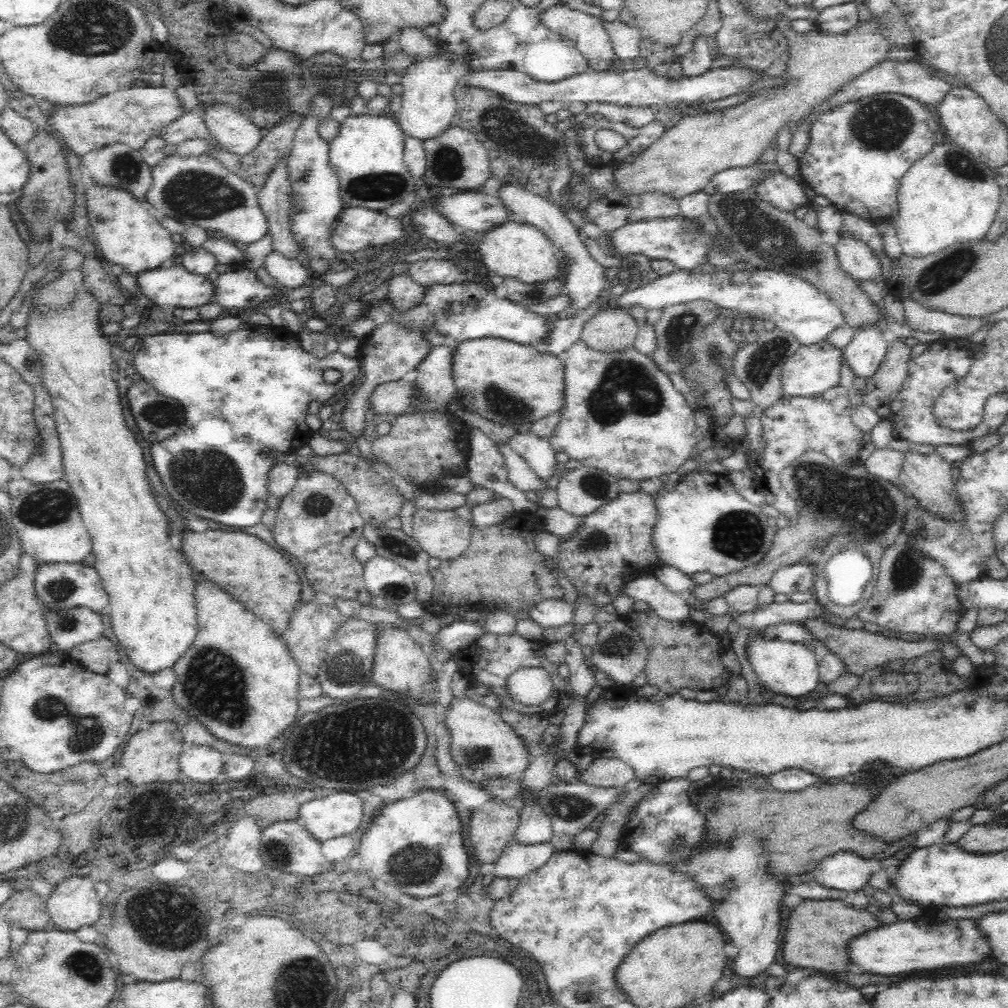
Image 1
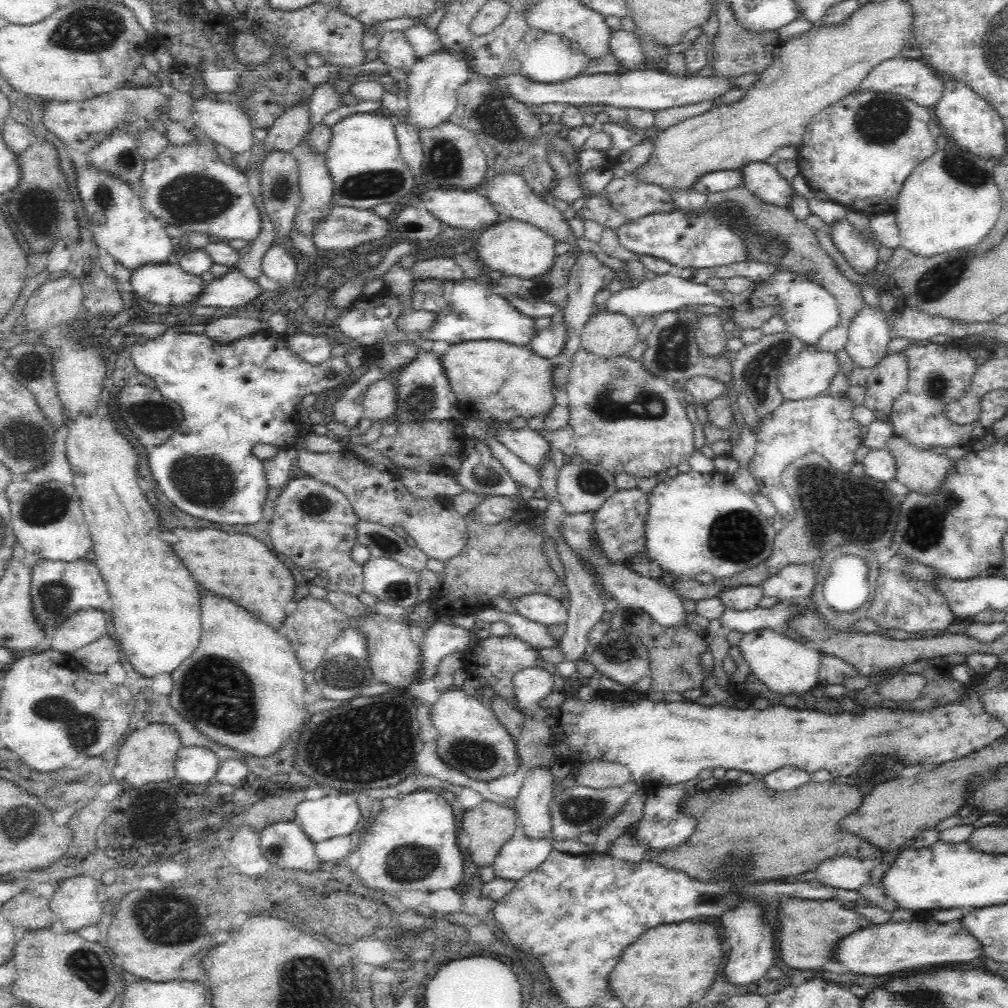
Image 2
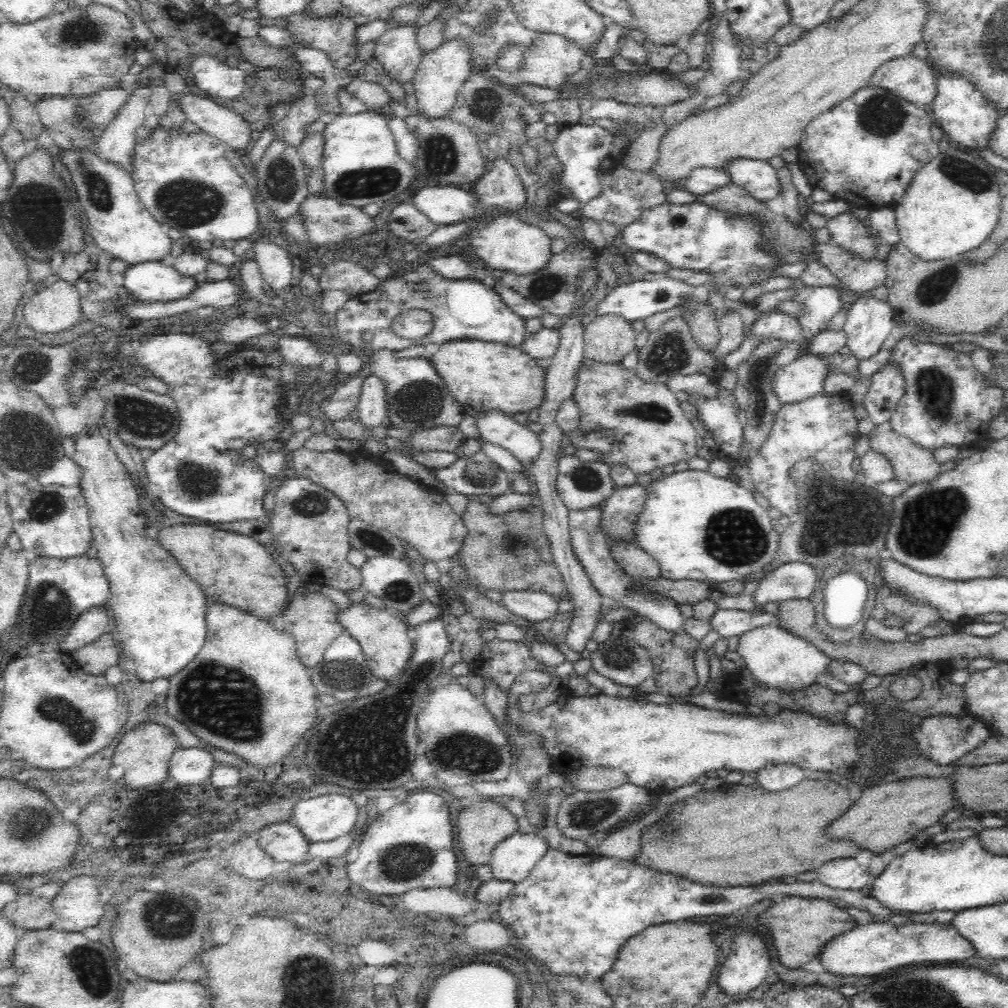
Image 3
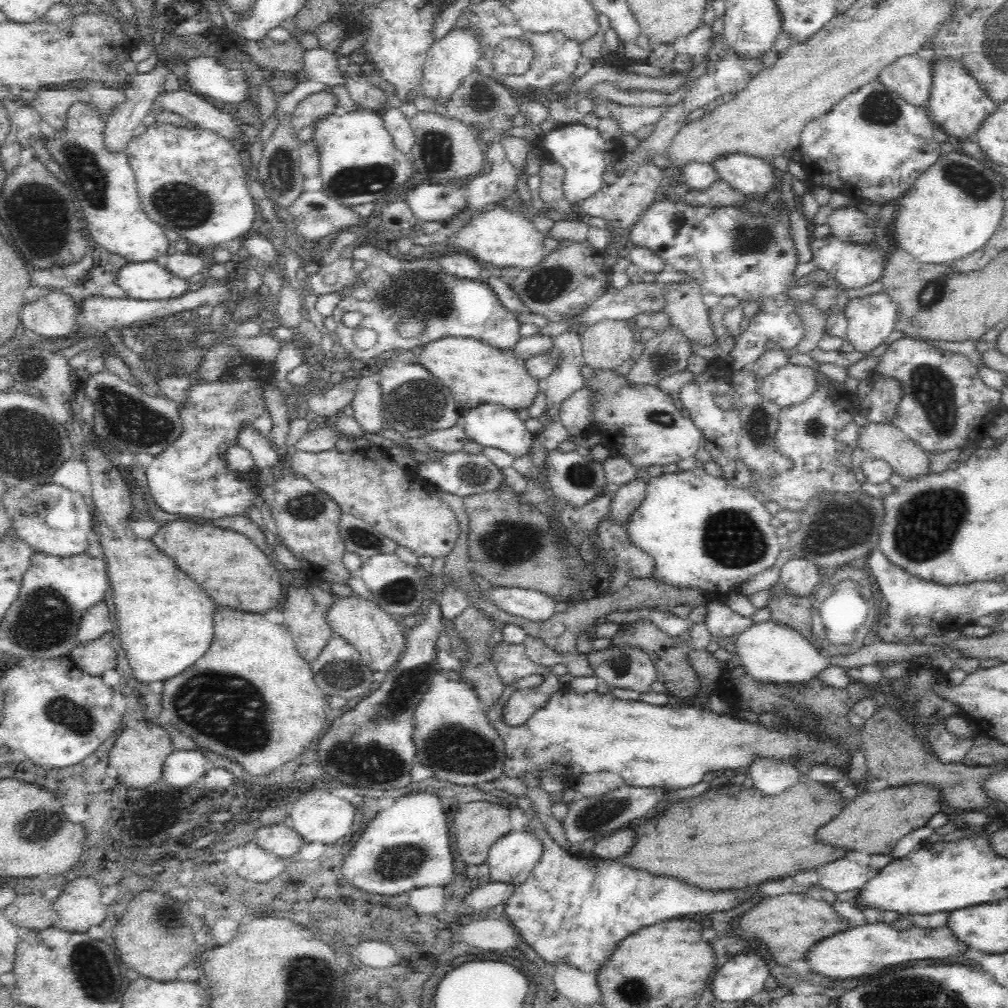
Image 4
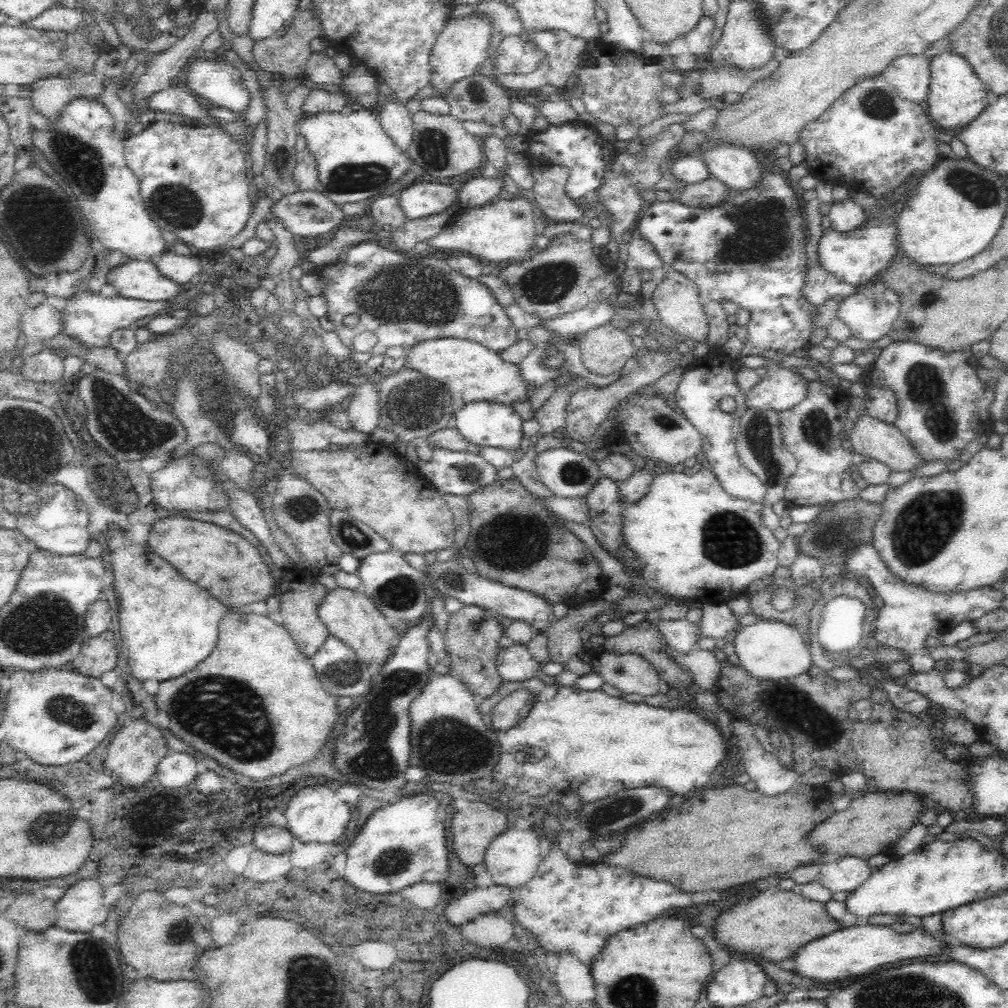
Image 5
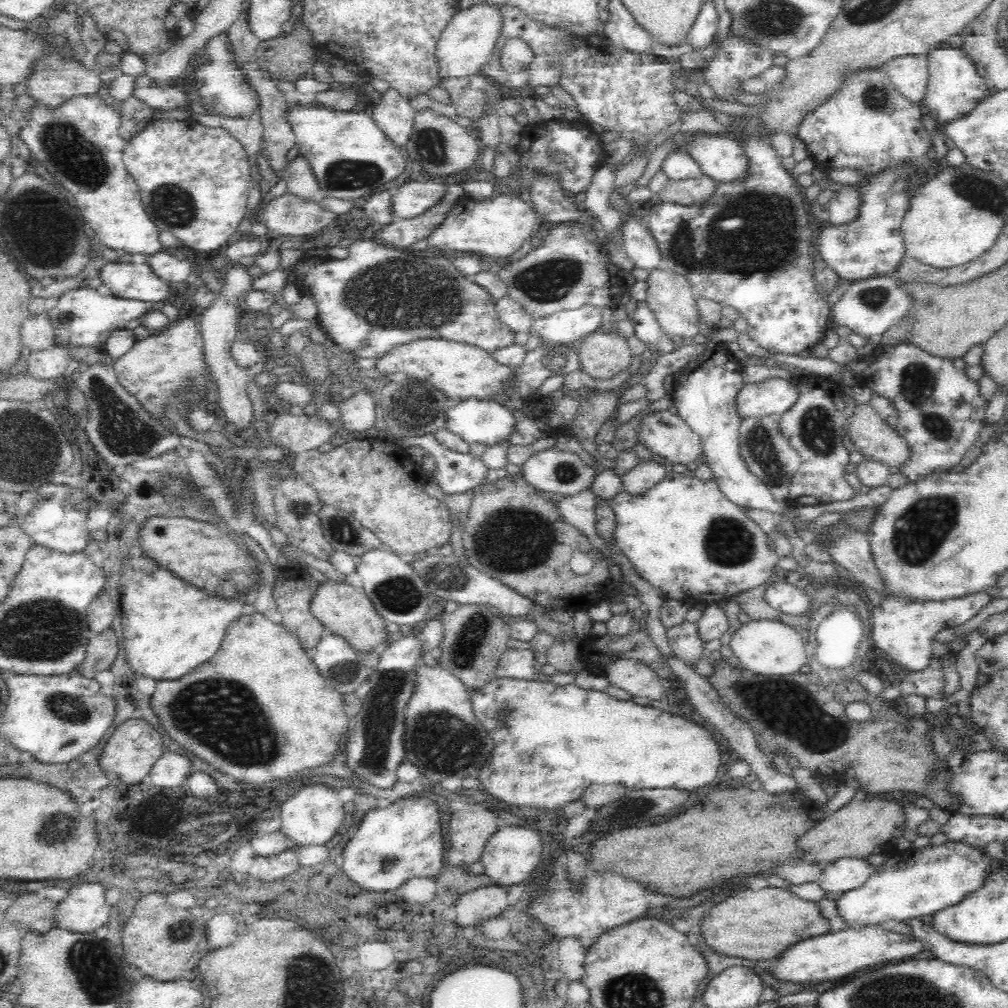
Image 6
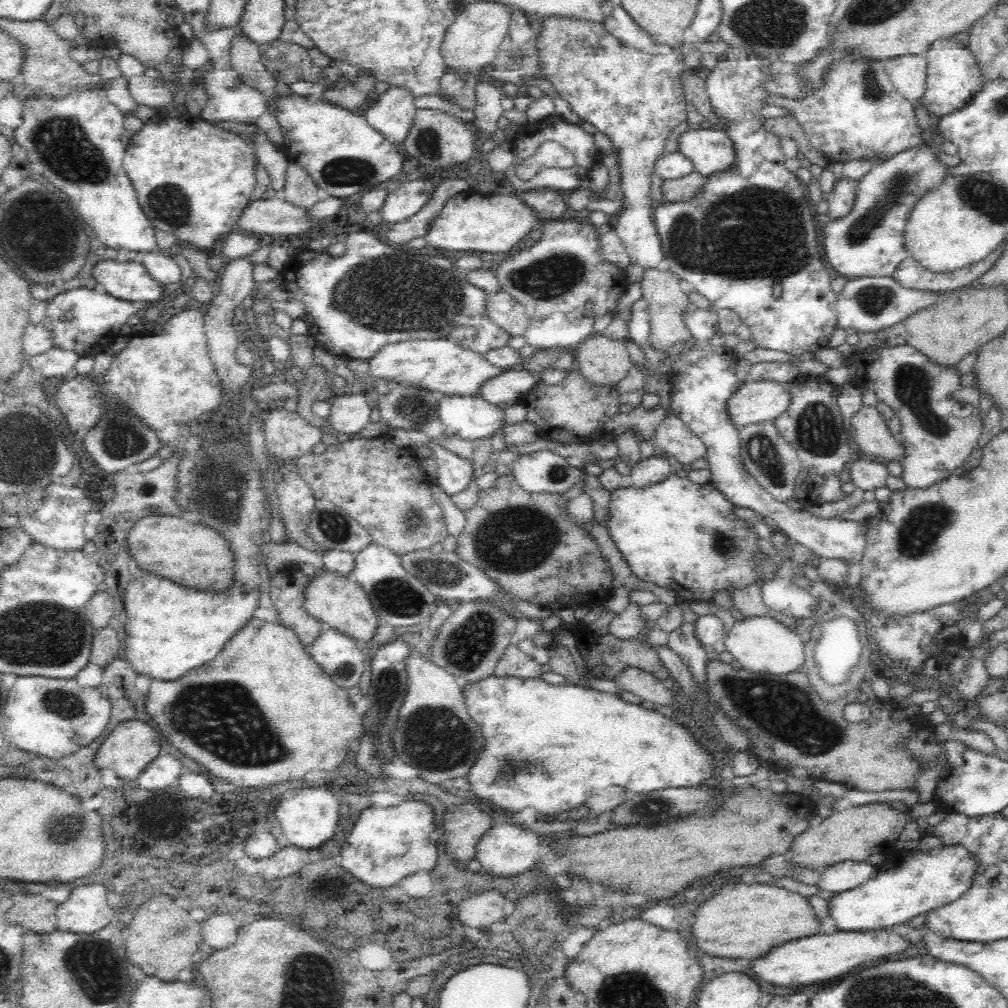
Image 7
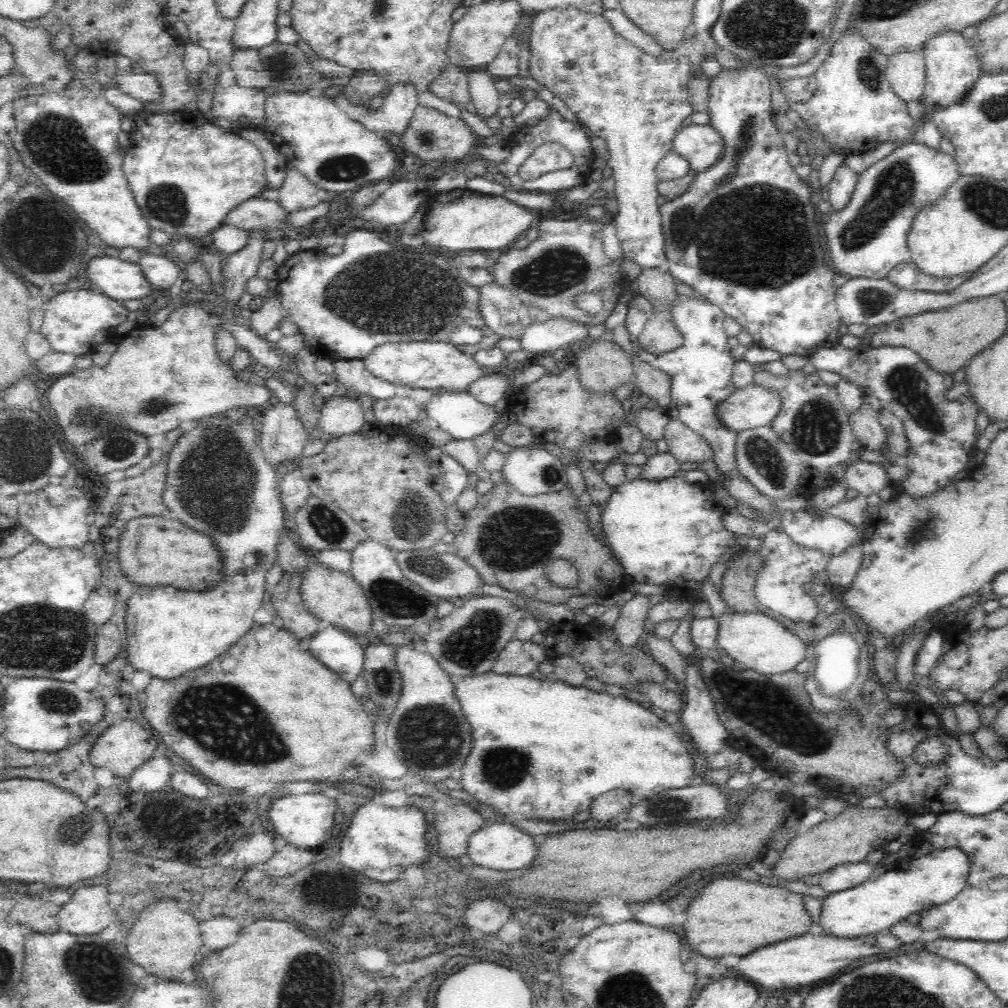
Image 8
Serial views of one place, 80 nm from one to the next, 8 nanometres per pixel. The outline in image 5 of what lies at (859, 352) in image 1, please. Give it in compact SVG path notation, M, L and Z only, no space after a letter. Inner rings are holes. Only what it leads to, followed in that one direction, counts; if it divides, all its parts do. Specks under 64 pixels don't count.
M875 279L874 283L860 287L860 292L844 297L840 302L837 316L849 327L851 336L862 342L876 342L888 336L899 313L898 295Z

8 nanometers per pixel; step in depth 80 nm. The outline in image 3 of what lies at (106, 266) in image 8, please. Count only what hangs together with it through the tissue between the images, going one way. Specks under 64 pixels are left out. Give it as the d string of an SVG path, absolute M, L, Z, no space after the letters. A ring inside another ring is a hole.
M160 261L132 265L123 275L128 294L146 302L174 302L190 296L201 285L196 278Z

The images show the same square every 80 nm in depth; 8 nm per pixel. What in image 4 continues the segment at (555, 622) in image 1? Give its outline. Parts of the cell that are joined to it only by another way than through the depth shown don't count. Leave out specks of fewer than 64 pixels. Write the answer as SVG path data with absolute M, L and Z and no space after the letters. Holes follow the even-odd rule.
M494 586L490 591L483 591L485 596L498 607L506 609L508 613L524 618L541 621L550 618L557 604L548 594L527 588L497 588Z

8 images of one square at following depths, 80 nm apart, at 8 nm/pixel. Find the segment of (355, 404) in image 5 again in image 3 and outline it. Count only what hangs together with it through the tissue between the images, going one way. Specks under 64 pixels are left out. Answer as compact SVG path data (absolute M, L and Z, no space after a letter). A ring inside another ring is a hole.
M376 375L365 378L362 395L358 404L358 418L370 429L387 424L387 385Z

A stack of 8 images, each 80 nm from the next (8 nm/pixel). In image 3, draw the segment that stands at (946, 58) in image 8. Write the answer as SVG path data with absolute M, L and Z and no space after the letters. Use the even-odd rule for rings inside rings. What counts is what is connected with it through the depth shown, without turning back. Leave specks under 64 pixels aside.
M939 71L936 80L938 94L932 102L932 112L936 115L937 126L950 134L952 144L961 146L971 152L986 152L992 150L992 134L1001 120L1001 113L995 105L988 102L971 82L956 74Z

